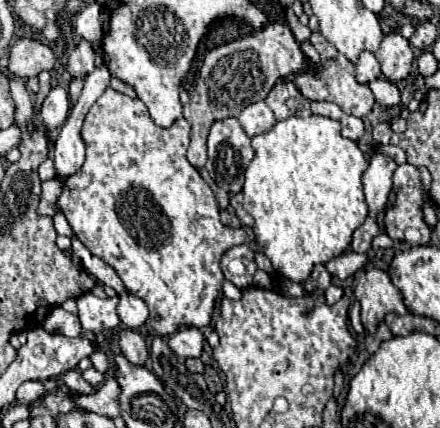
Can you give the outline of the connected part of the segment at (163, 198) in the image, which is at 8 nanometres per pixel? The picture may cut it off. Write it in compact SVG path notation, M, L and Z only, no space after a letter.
M107 88L87 112L81 136L87 146L85 164L69 178L69 186L63 182L63 192L57 202L75 236L91 254L115 268L131 294L147 302L147 324L159 336L169 336L183 326L209 326L215 300L221 296L221 284L225 280L219 266L221 256L229 248L245 244L249 238L243 228L221 224L219 206L211 188L185 158L189 146L187 120L179 118L171 128L161 128L151 120L143 102Z

